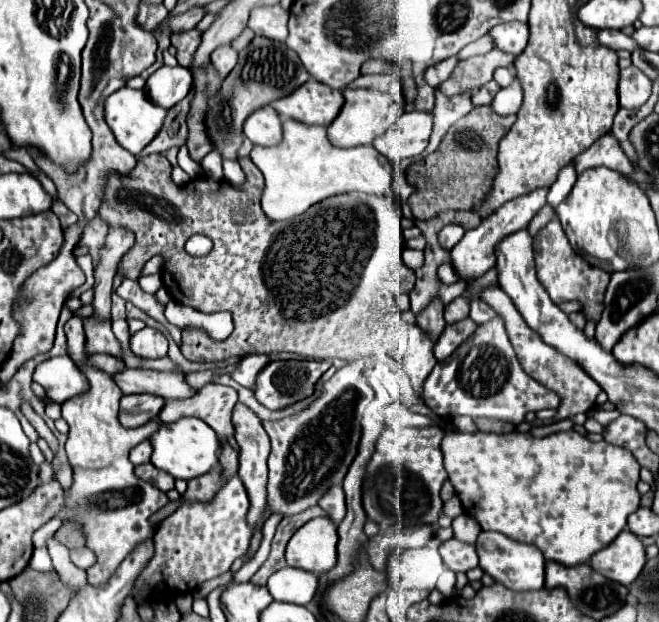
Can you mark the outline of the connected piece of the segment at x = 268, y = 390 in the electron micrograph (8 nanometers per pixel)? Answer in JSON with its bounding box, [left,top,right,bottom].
[256,362,330,410]

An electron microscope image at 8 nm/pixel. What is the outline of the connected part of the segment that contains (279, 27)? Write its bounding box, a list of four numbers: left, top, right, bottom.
[248,4,288,42]

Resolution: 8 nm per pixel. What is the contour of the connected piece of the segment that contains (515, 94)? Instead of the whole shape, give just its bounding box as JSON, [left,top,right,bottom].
[492,76,522,114]

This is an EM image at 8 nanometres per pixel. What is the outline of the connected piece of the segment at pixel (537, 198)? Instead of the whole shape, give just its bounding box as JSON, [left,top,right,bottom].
[452,188,548,280]

